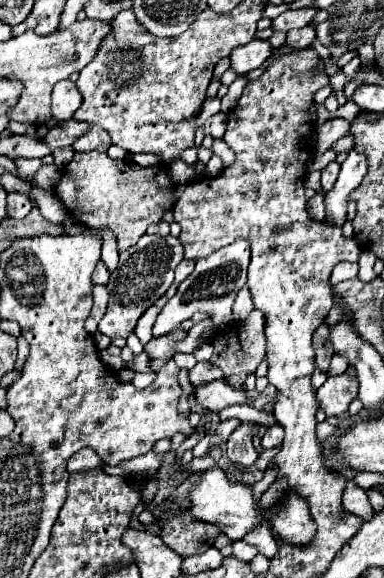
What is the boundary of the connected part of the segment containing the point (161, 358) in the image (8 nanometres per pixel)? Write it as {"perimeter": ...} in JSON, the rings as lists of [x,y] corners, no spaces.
{"perimeter":[[[175,328],[171,334],[167,334],[163,338],[153,338],[145,344],[145,352],[151,360],[153,372],[157,372],[167,360],[173,358],[173,354],[177,352],[177,342],[181,342],[185,336],[187,336],[187,330]]]}

